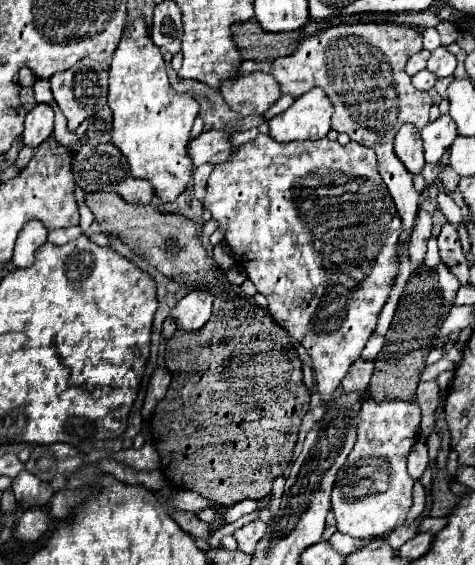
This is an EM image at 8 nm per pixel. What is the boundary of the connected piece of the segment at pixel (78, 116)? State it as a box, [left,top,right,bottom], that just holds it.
[50,68,108,132]

